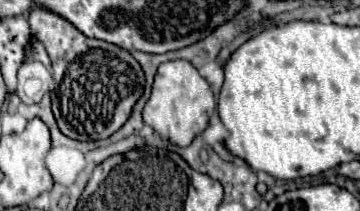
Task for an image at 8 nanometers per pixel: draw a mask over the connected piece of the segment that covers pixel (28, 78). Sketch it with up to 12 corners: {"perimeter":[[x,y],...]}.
{"perimeter":[[37,60],[19,68],[17,96],[25,104],[39,102],[53,74]]}

